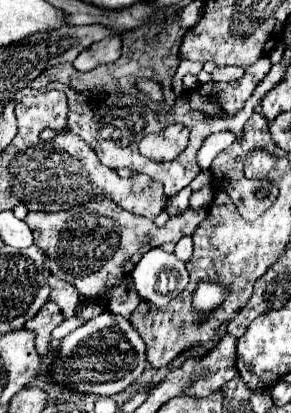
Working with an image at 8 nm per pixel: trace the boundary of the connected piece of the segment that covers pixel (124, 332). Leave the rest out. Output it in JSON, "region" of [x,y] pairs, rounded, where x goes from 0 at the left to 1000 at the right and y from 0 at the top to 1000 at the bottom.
{"region":[[[351,755],[289,789],[241,804],[179,877],[179,915],[282,954],[392,959],[460,930],[502,891],[502,833],[426,765]]]}

